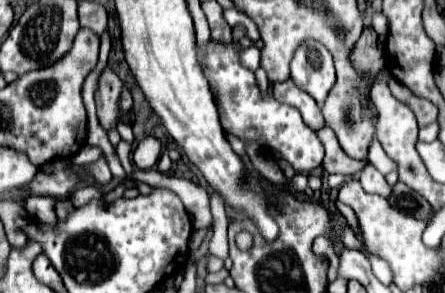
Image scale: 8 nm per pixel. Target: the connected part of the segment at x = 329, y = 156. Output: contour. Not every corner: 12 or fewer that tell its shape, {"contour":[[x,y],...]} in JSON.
{"contour":[[328,126],[318,134],[328,174],[356,174],[364,162],[348,158]]}

